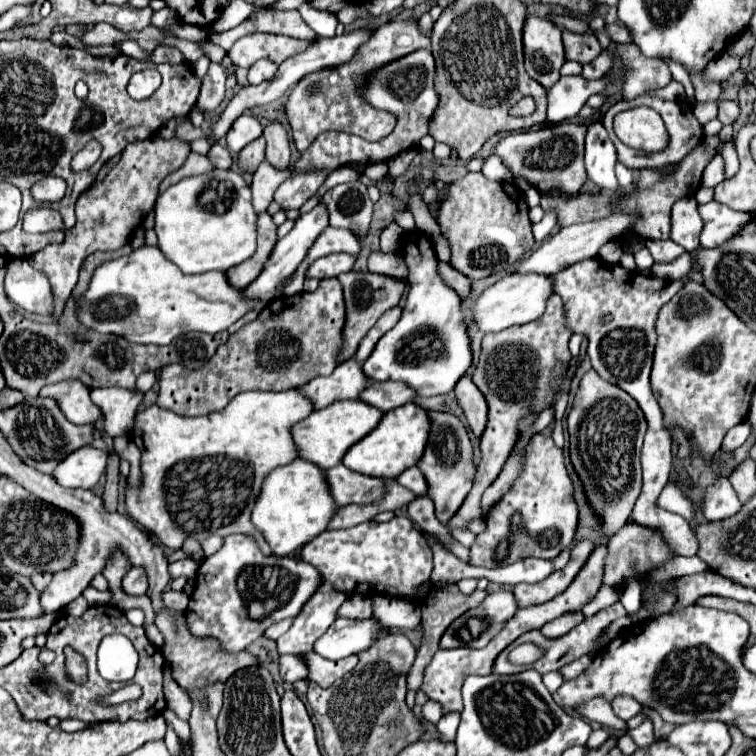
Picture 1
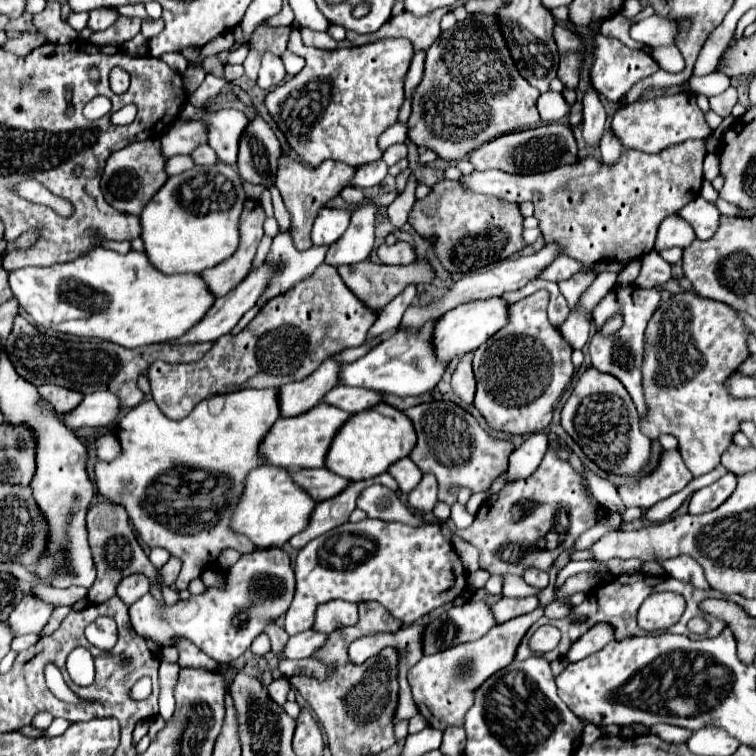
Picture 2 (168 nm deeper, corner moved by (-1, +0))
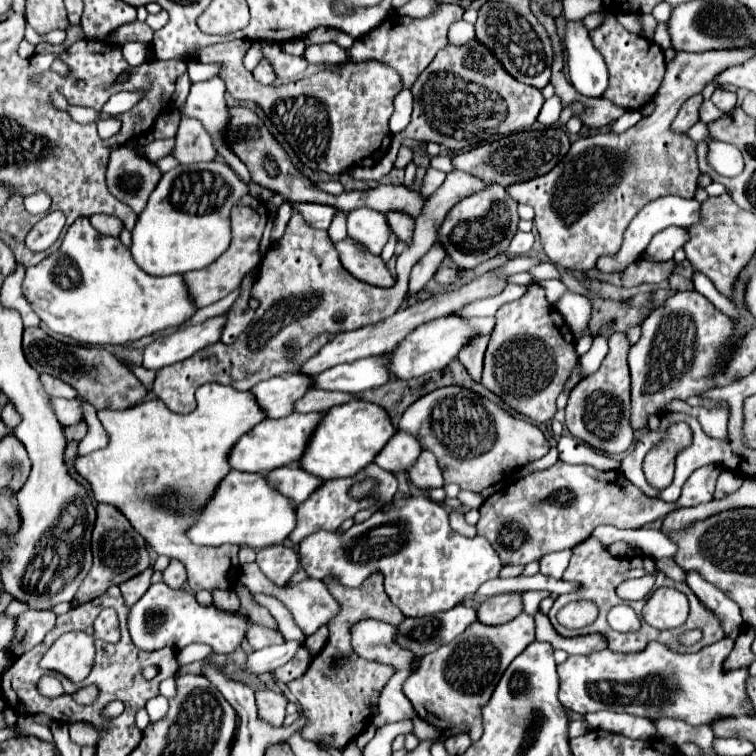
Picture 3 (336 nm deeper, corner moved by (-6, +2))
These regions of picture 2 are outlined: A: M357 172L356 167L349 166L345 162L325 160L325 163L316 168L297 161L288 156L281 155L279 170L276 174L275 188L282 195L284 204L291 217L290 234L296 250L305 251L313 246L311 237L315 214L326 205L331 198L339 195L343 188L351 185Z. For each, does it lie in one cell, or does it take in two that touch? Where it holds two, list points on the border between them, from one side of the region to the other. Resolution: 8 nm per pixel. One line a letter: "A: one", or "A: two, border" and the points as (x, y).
A: one

